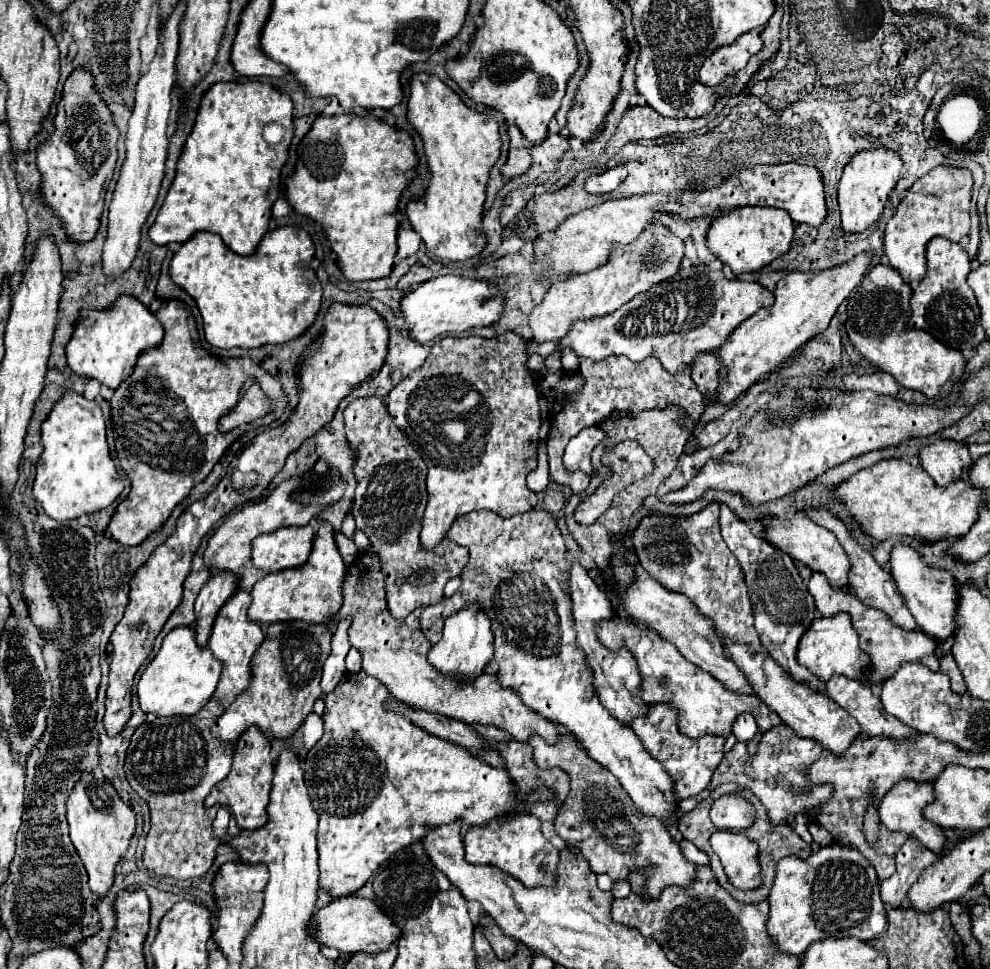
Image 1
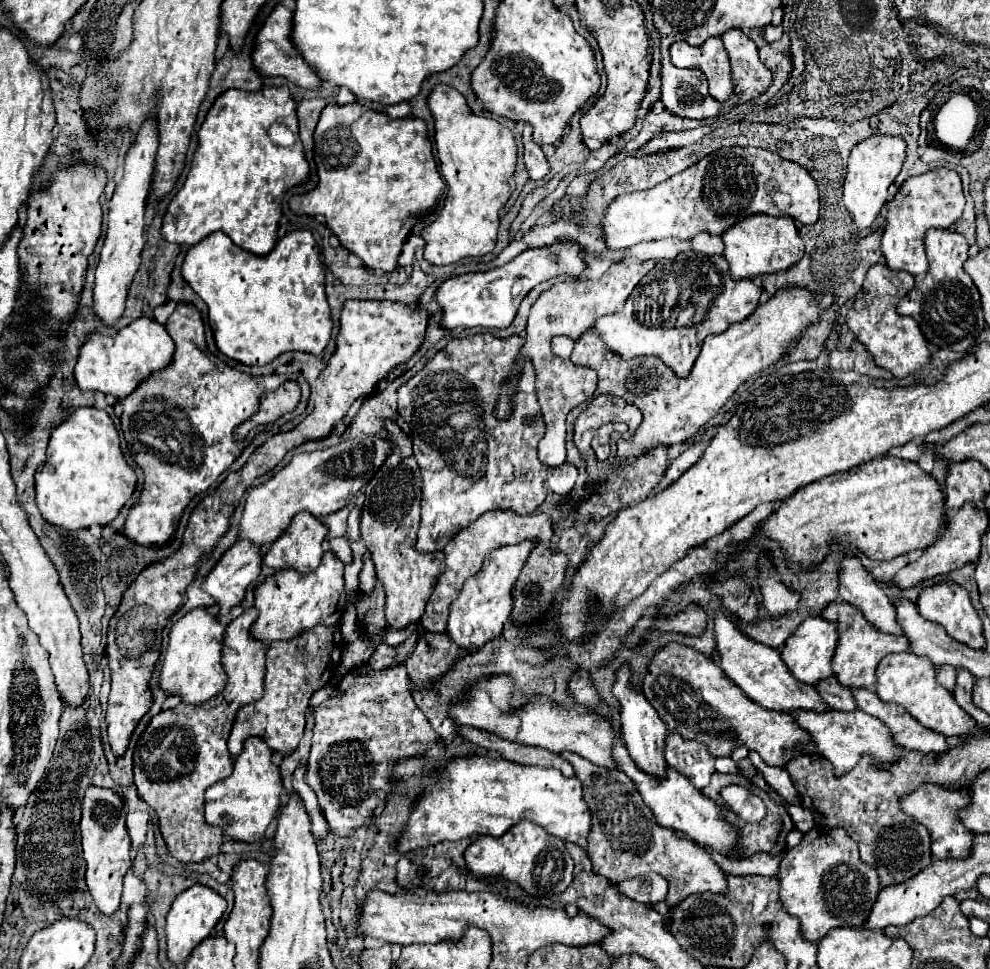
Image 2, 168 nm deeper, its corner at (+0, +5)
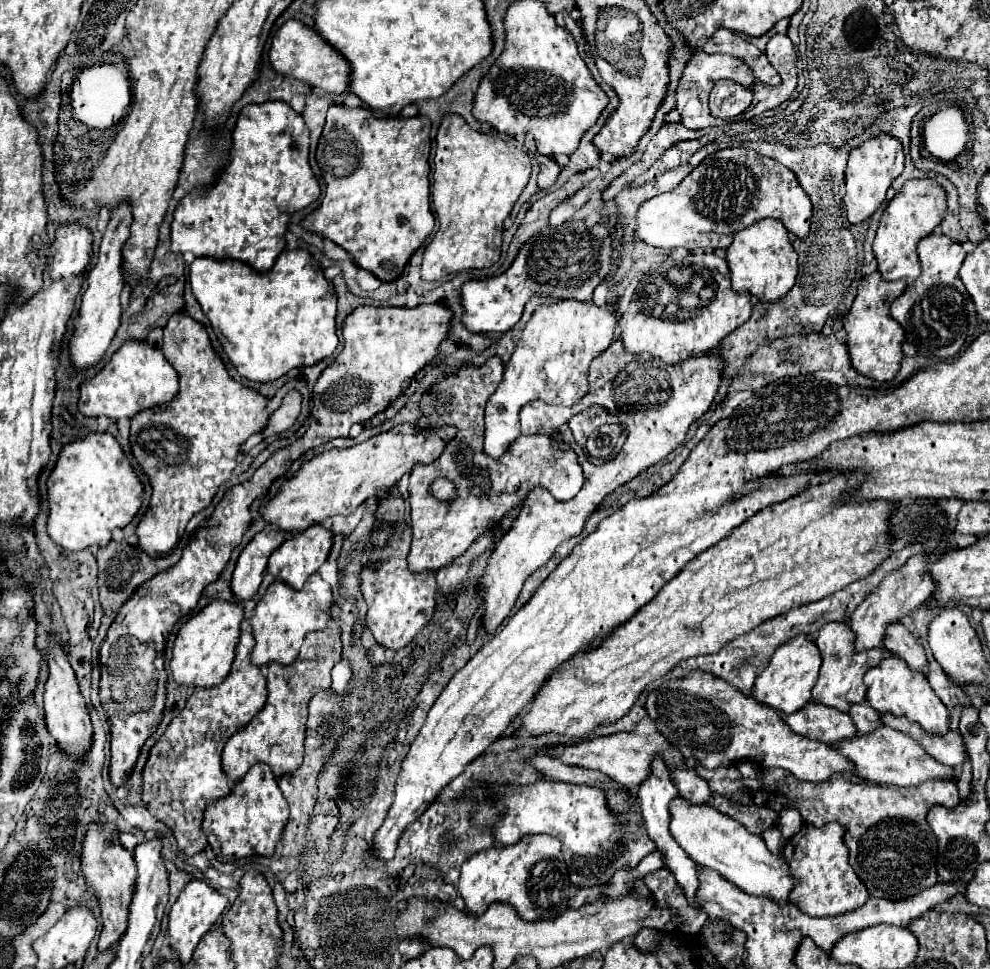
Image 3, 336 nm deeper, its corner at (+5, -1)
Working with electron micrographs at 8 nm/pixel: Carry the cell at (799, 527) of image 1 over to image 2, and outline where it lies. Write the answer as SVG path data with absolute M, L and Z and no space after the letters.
M851 554L843 556L839 562L839 598L861 608L863 616L881 632L903 634L895 622L895 608L887 594Z

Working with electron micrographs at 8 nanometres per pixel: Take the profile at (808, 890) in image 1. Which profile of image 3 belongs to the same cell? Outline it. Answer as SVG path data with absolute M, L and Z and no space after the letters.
M838 822L824 824L820 828L804 824L800 832L784 846L784 858L792 876L798 880L792 890L792 902L810 916L836 916L848 910L856 910L868 900L866 886L854 874L848 864L848 848L844 844L844 828Z

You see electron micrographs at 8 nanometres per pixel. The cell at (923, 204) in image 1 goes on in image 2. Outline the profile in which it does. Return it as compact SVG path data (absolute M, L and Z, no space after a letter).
M935 168L925 174L909 178L889 202L887 226L881 238L881 252L891 270L905 270L913 276L925 274L929 264L925 256L923 236L929 228L949 228L953 226L965 206L965 196L961 188L961 178L951 168Z

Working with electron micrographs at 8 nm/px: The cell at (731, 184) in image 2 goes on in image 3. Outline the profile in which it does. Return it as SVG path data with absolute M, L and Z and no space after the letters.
M726 148L708 156L674 190L656 196L650 202L644 202L642 208L638 210L636 238L664 250L672 250L678 246L684 246L688 250L698 250L698 248L716 250L716 248L728 248L736 232L744 230L746 226L762 218L776 218L784 222L790 234L794 234L796 238L806 238L810 228L810 216L812 216L812 202L790 168L782 166L772 158L754 154L754 150L748 148Z

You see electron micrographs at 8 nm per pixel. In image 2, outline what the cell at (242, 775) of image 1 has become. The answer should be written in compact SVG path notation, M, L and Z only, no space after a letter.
M247 740L247 744L243 744L243 752L235 758L231 776L213 784L205 792L205 820L221 826L225 836L243 842L259 842L281 804L281 774L279 766L275 766L271 758L273 752L263 744L263 740Z

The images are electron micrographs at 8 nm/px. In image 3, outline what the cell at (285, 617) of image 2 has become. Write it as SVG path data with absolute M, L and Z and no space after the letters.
M312 574L300 592L292 590L280 580L272 582L264 598L256 604L256 614L250 618L256 638L256 646L252 652L254 666L264 666L270 662L292 664L298 658L306 634L314 630L324 630L328 626L330 604L332 604L332 588L328 582L322 582L320 574Z

